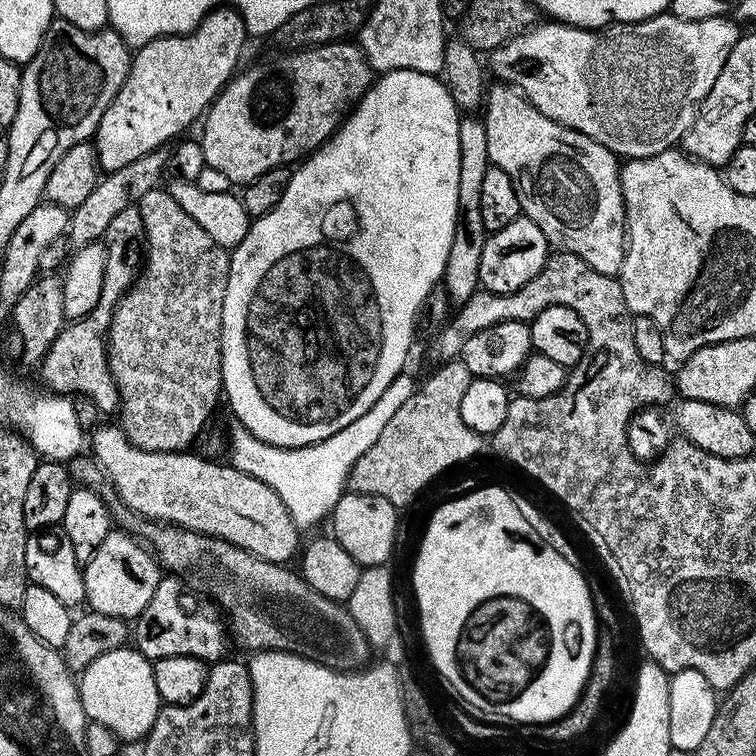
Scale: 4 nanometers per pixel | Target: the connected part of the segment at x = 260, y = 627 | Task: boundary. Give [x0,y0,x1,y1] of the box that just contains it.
[103,490,356,670]

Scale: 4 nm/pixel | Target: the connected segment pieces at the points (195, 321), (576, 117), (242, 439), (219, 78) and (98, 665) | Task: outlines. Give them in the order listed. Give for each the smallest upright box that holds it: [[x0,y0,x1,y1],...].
[[108,186,230,452],[486,14,742,160],[228,372,416,530],[94,6,245,173],[79,646,162,741]]

